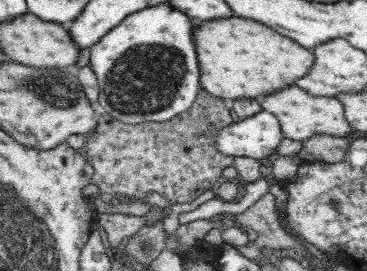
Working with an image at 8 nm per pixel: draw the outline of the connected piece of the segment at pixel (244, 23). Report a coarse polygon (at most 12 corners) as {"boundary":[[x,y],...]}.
{"boundary":[[199,21],[200,84],[260,101],[295,86],[313,50],[257,21]]}

